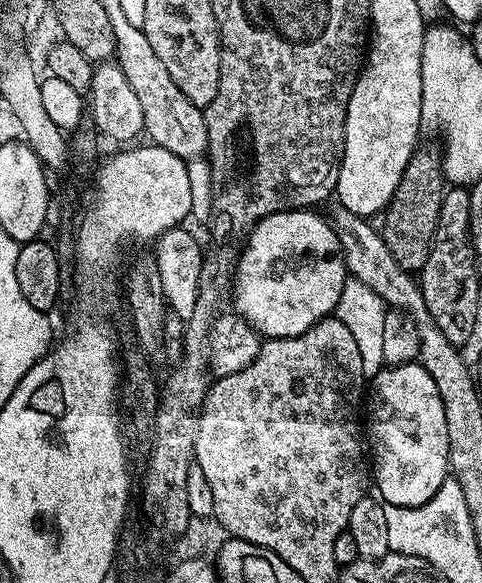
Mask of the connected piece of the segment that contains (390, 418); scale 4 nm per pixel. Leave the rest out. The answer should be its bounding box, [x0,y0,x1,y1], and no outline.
[368,363,451,509]

